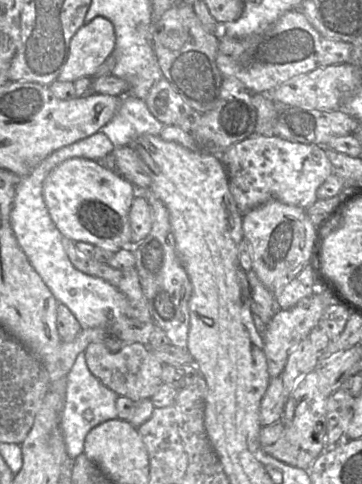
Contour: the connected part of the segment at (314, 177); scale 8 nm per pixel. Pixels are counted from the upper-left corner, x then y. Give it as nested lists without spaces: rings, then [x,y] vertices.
[[[253,134],[231,145],[219,160],[228,179],[230,194],[242,215],[270,200],[306,209],[317,200],[317,189],[332,174],[327,149],[327,144],[302,144],[273,134]]]

